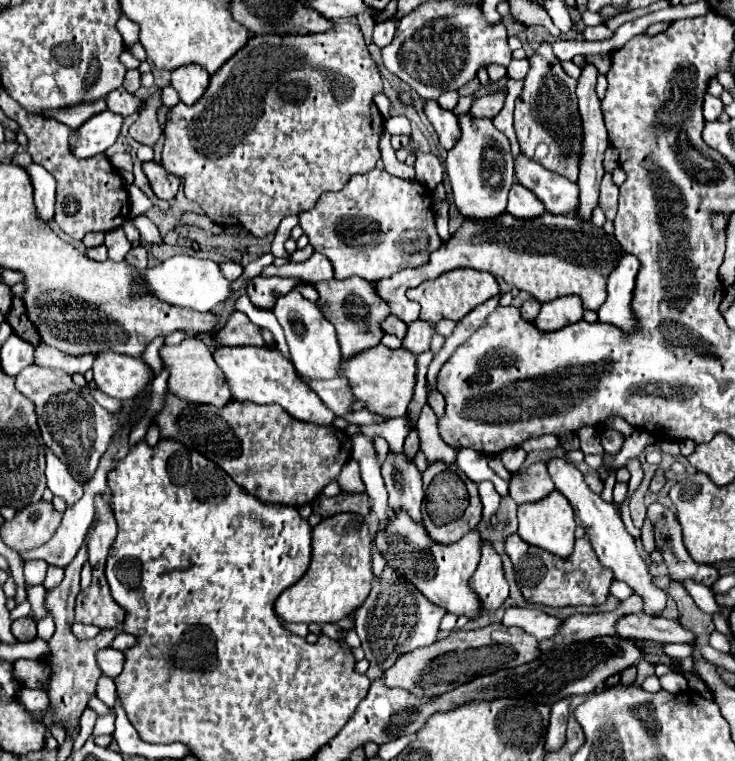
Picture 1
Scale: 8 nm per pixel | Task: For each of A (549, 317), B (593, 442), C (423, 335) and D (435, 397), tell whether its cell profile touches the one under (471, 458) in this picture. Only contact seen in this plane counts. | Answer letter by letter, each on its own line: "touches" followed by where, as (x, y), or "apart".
A: apart
B: apart
C: apart
D: apart

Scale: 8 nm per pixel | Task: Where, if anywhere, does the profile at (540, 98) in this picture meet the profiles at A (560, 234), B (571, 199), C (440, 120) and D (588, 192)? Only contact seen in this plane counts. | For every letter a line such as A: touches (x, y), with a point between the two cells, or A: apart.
A: apart
B: touches (547, 168)
C: apart
D: touches (581, 128)

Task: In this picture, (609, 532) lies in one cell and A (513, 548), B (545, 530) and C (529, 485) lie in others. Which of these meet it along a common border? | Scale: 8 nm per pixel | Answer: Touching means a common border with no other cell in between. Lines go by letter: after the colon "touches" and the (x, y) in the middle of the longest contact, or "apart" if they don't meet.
A: touches (597, 556)
B: touches (569, 504)
C: touches (549, 476)

